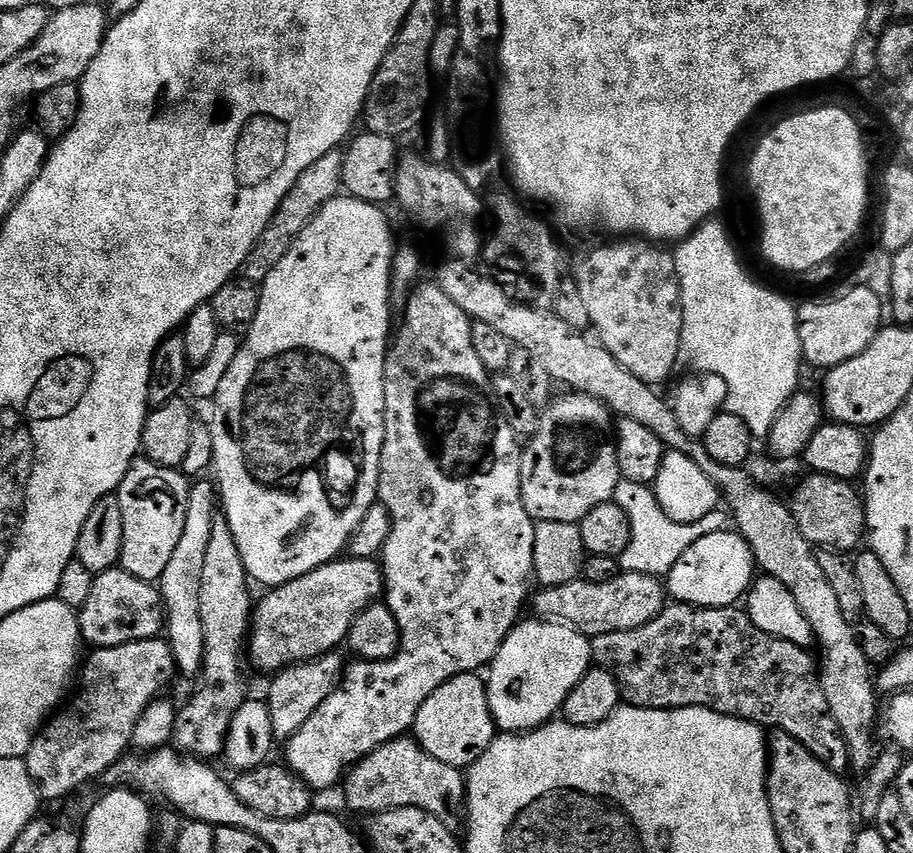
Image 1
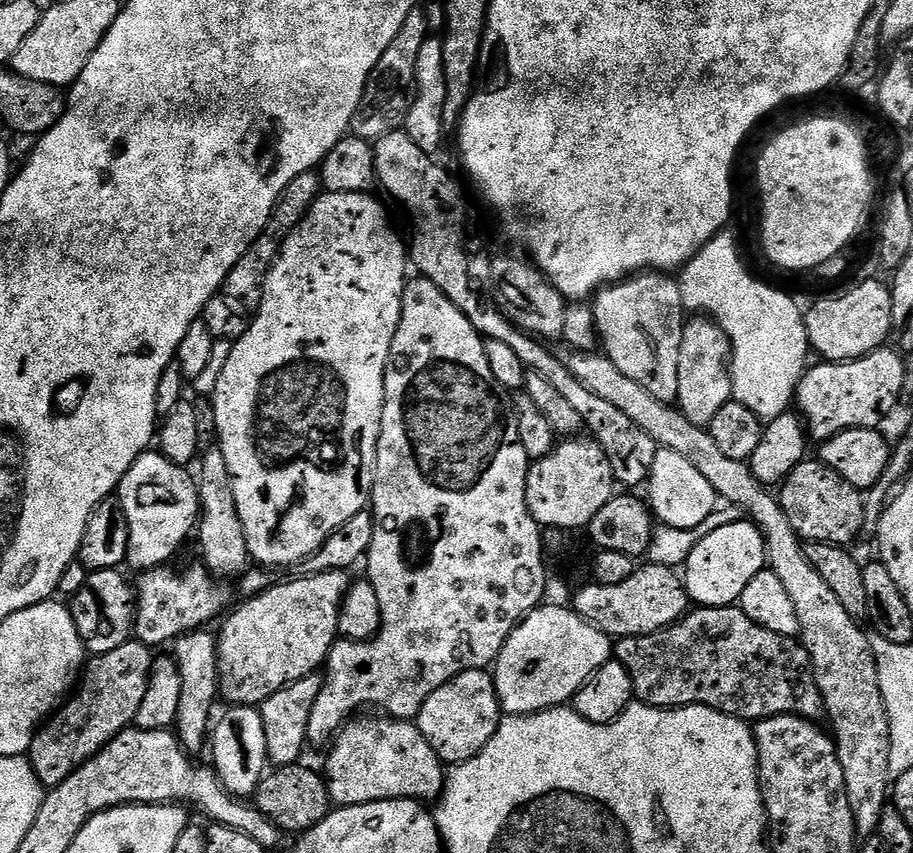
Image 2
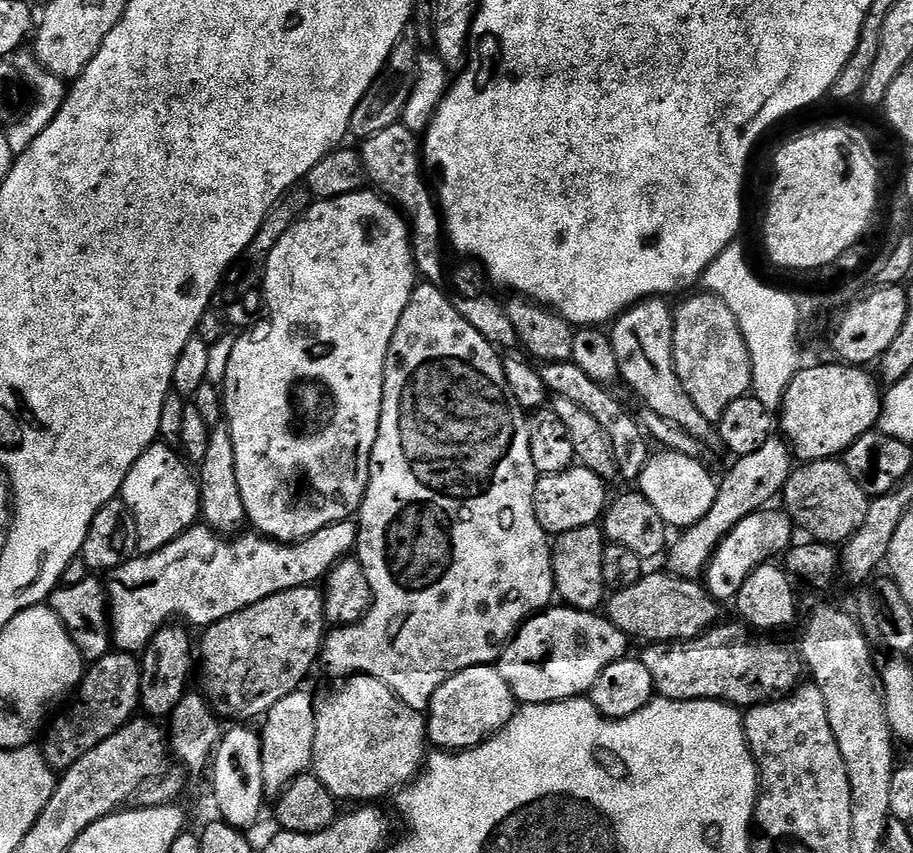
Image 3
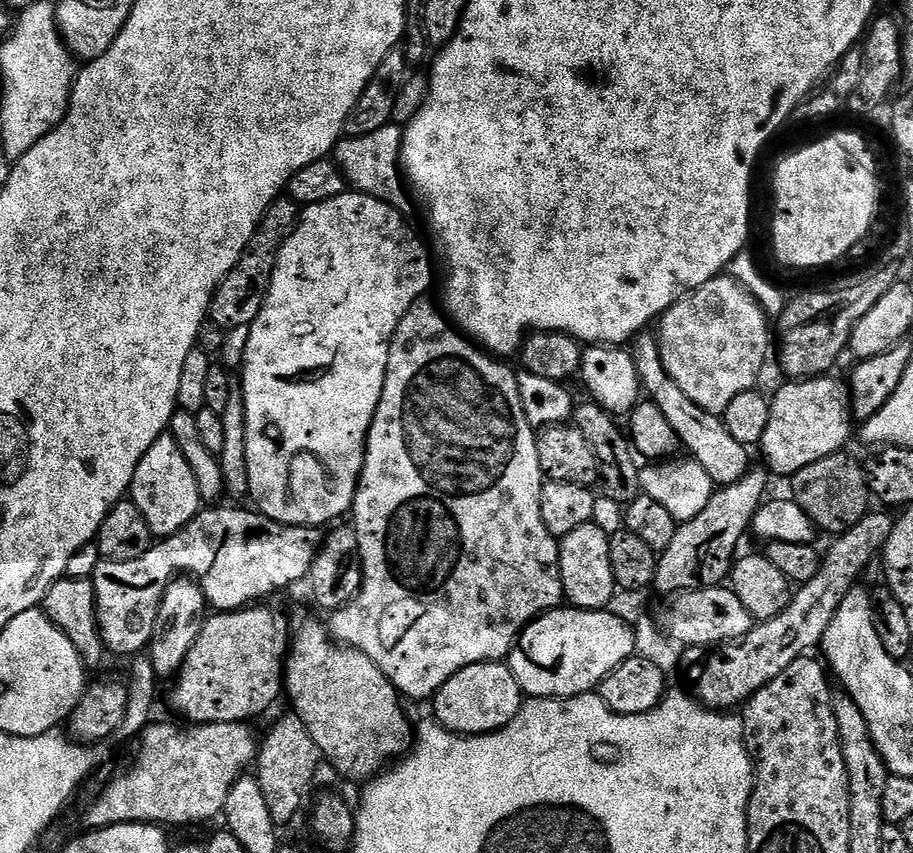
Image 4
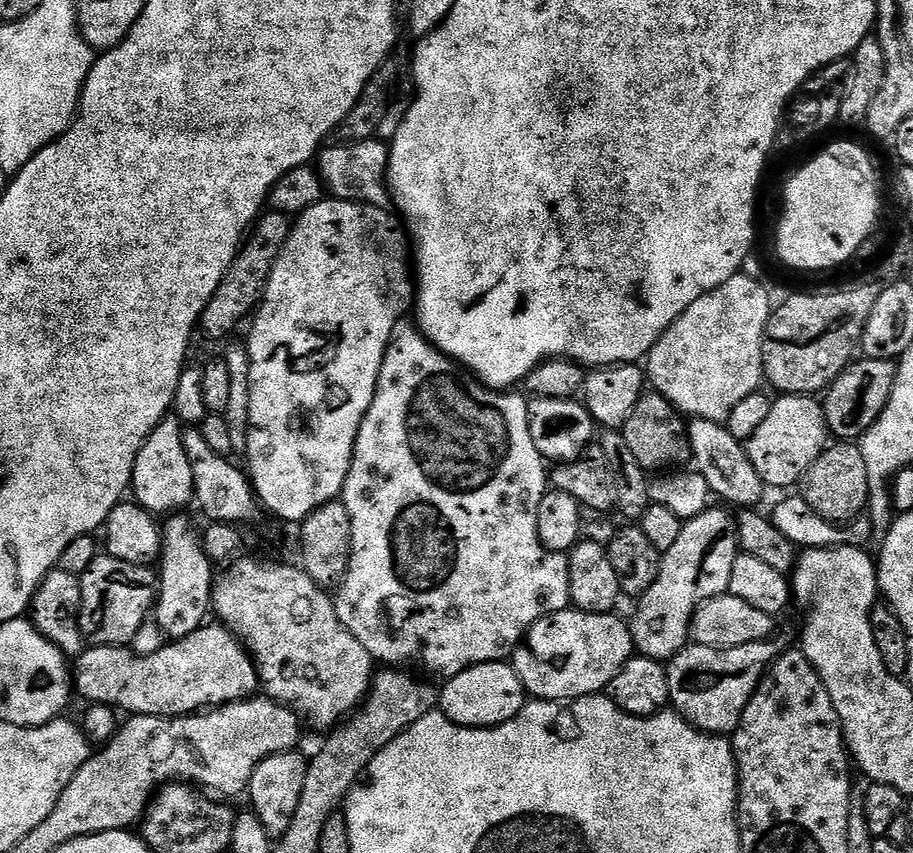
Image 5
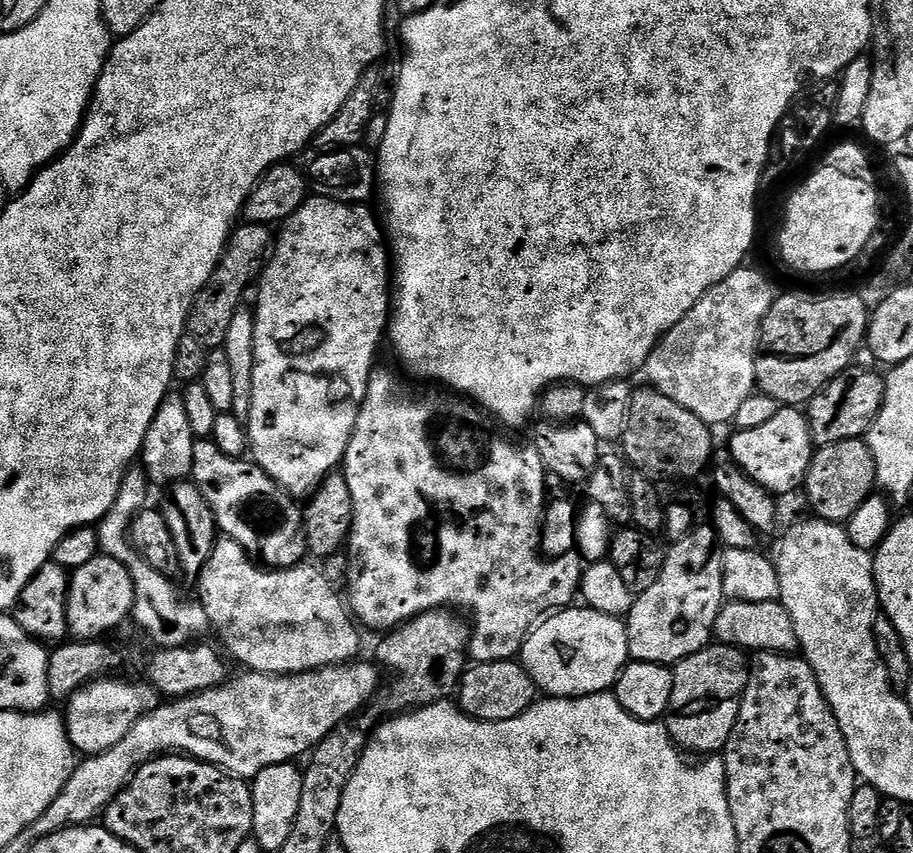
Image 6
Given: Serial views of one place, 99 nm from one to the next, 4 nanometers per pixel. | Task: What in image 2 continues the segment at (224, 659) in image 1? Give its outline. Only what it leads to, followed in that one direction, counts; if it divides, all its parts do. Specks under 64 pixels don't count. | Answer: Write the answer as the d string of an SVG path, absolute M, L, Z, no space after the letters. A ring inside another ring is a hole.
M212 446L199 457L199 464L200 473L197 471L194 476L200 499L200 519L194 529L195 539L200 539L199 559L217 578L243 577L249 571L250 557L242 530L242 518L238 518L238 506L234 502L234 486L230 470L226 467L226 458L222 456L219 446Z

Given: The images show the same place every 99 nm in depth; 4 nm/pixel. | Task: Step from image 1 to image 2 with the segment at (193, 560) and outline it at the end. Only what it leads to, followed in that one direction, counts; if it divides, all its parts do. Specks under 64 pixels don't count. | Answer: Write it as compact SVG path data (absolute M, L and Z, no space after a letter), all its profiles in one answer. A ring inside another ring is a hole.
M208 630L189 632L174 641L174 659L182 674L182 699L178 701L178 732L187 751L192 754L197 754L196 752L202 751L203 748L205 751L206 741L210 736L210 721L213 719L212 707L215 706L216 700L218 701L220 667L216 657L216 641L217 637L213 633L211 636Z

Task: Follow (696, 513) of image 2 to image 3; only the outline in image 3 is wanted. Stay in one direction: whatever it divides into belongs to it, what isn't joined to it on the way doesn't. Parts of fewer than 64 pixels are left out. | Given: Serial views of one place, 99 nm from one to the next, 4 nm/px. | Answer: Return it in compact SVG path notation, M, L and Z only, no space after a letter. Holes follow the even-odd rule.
M670 450L653 453L643 468L638 481L638 490L656 508L669 527L678 530L700 524L717 497L718 484L700 464L697 457L678 454Z

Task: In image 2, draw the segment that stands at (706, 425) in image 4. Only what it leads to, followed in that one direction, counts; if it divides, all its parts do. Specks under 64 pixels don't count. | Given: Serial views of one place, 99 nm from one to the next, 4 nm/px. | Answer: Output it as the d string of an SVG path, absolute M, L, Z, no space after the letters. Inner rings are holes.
M655 270L638 272L627 280L617 280L616 283L601 288L594 297L591 309L596 315L596 335L602 345L603 355L614 362L614 366L618 366L626 378L638 382L642 390L658 398L658 402L675 405L679 398L678 362L686 325L686 309L682 302L679 279L675 275Z

